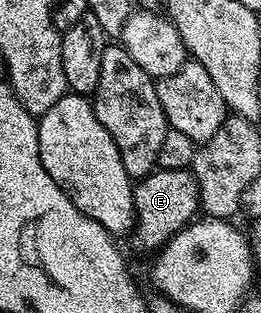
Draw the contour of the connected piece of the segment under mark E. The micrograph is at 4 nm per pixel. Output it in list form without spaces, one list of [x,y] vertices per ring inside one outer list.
[[[156,168],[138,179],[134,187],[135,229],[133,239],[135,238],[136,244],[143,250],[158,251],[177,231],[182,230],[200,213],[199,181],[190,169],[160,170]]]

